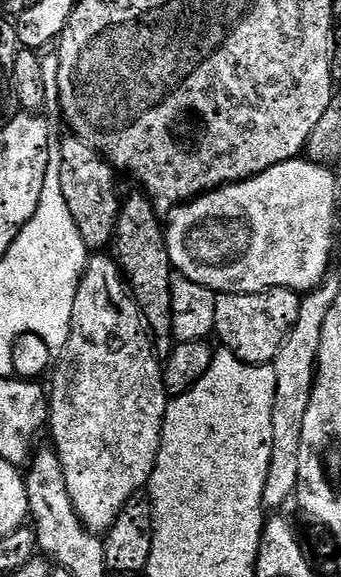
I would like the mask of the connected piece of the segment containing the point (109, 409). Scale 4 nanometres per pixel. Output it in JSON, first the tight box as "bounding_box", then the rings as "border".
{"bounding_box":[49,253,167,533],"border":[[[93,253],[85,264],[85,271],[79,281],[79,289],[75,293],[75,309],[71,309],[71,333],[65,348],[59,353],[55,363],[53,375],[53,412],[49,415],[49,423],[53,426],[53,439],[57,456],[61,458],[67,493],[75,505],[77,515],[85,527],[94,533],[108,532],[110,525],[119,517],[123,505],[132,495],[138,494],[153,478],[153,466],[157,464],[157,454],[161,448],[161,430],[165,424],[165,409],[167,406],[167,392],[165,389],[165,376],[162,364],[155,354],[151,336],[142,320],[141,311],[137,302],[129,293],[129,288],[122,276],[116,259],[109,253]]]}

